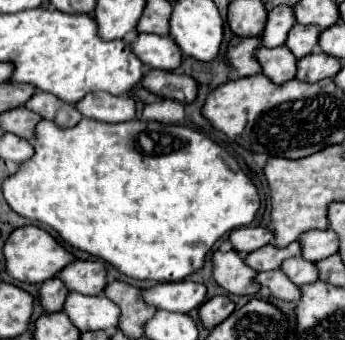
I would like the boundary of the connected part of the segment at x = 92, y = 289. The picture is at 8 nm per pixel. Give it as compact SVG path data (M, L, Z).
M74 261L58 277L70 291L82 295L100 295L106 287L106 267L102 261Z

